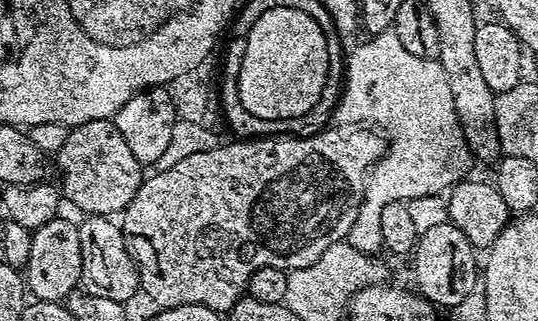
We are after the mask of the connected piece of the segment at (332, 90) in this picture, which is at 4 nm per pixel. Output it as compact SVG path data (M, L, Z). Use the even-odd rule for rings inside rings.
M334 21L328 23L328 31L335 31L332 39L326 39L326 53L328 54L328 80L322 89L322 97L314 105L314 109L310 109L306 113L302 113L302 117L294 117L293 119L263 119L262 117L254 117L254 113L250 113L242 105L240 94L238 93L238 77L240 76L240 66L242 65L243 50L228 51L224 55L224 76L218 83L220 92L221 105L224 109L224 116L227 119L231 134L236 137L303 137L306 135L317 135L319 131L325 130L329 126L328 118L333 118L336 105L340 101L342 94L342 84L346 78L346 56L342 45L339 43L339 35L336 32Z

